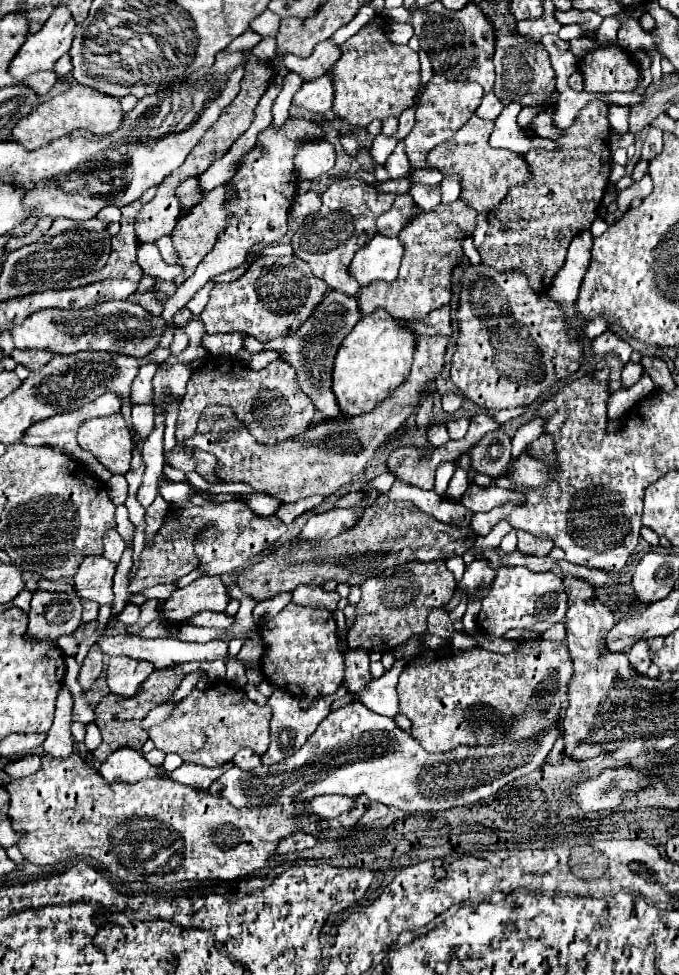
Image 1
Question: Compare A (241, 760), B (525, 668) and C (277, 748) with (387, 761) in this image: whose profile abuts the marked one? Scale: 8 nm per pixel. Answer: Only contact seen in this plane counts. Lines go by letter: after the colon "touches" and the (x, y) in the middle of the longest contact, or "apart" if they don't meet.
A: touches (246, 769)
B: touches (478, 745)
C: touches (302, 744)

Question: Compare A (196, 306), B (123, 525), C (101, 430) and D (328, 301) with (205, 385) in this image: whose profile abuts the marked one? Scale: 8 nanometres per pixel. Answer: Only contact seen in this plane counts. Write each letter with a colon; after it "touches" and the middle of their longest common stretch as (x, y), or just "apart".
A: apart
B: apart
C: apart
D: touches (297, 379)

